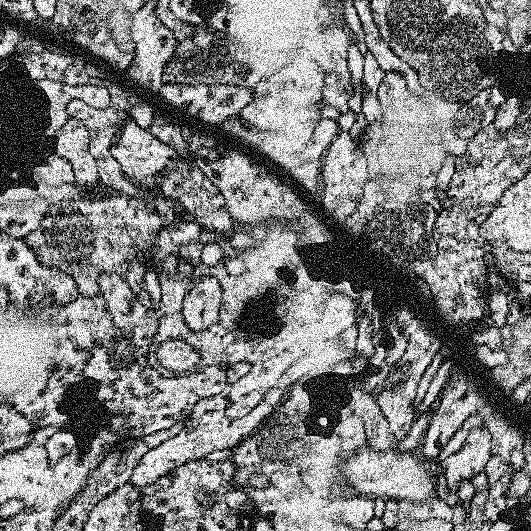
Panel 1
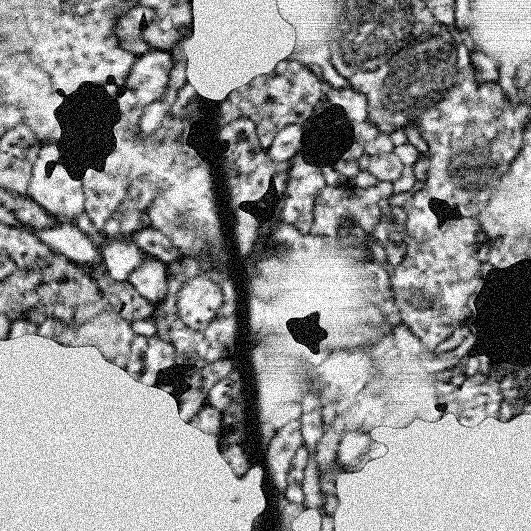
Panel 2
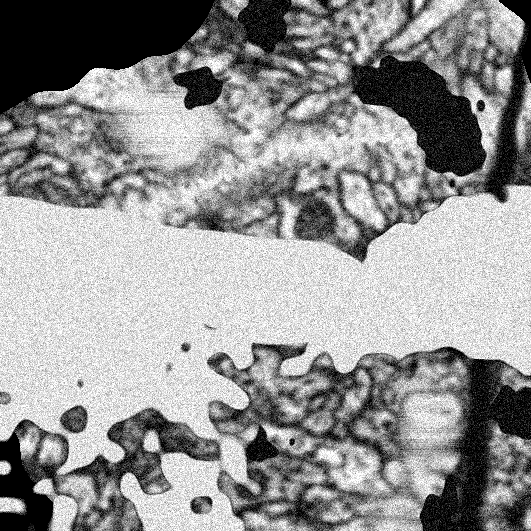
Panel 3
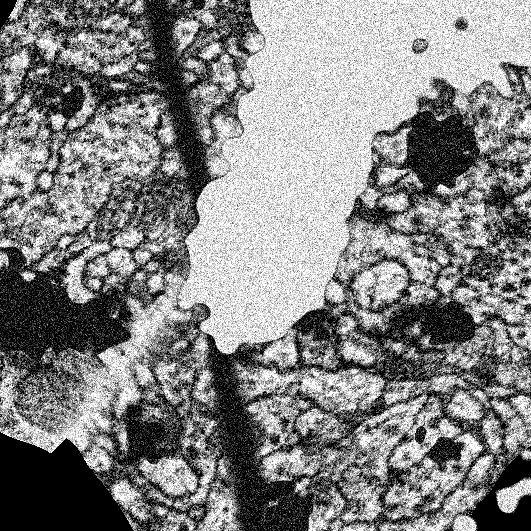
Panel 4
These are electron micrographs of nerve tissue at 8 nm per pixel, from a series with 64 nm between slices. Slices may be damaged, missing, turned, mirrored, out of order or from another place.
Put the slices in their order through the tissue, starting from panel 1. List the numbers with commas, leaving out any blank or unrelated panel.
1, 4, 3, 2

